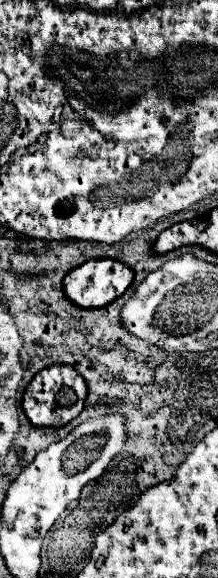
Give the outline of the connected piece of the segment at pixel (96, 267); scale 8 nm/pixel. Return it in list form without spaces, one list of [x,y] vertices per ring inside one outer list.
[[[93,259],[63,279],[67,299],[83,309],[97,309],[121,297],[133,281],[133,271],[113,259]]]

